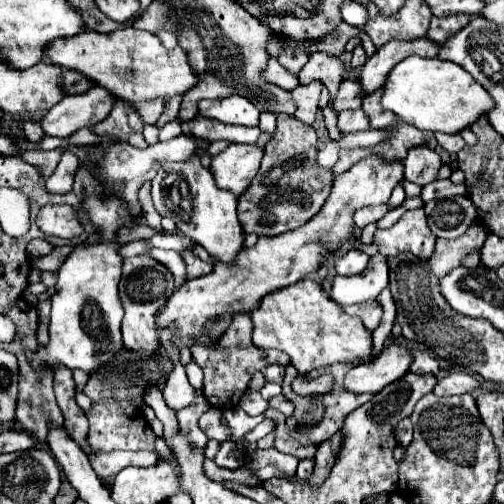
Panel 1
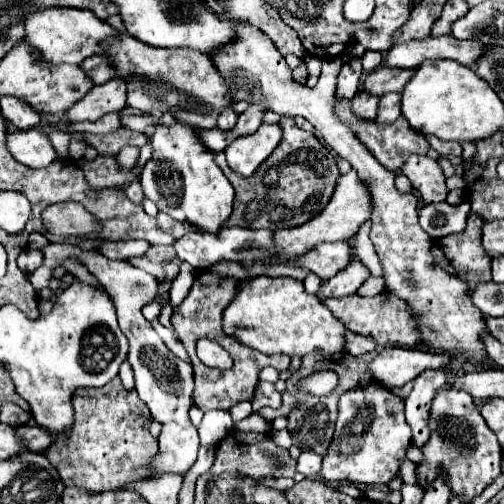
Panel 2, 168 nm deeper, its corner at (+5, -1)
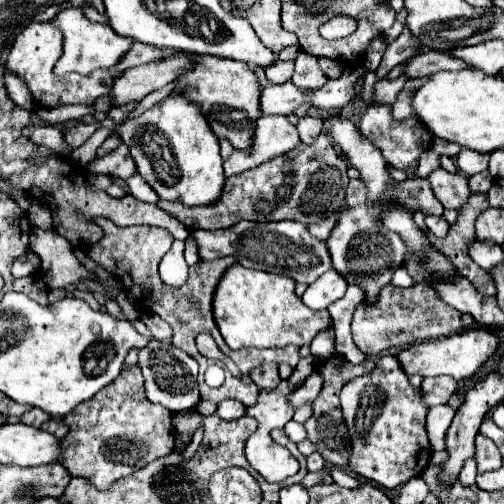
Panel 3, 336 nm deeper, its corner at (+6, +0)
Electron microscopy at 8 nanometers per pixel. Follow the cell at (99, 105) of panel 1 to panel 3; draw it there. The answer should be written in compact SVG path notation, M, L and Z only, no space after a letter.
M176 53L168 59L124 71L120 77L114 79L114 85L110 89L112 105L120 107L130 101L140 101L148 93L172 83L188 67L190 59L182 53Z

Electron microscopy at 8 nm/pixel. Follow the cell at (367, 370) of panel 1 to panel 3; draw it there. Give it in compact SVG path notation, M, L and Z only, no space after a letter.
M476 327L476 329L466 329L464 333L456 333L456 335L450 335L444 339L412 345L404 351L398 351L396 359L400 361L400 365L408 377L412 377L412 375L422 375L422 377L450 375L456 381L460 381L464 377L474 375L478 371L478 367L482 363L486 363L486 359L496 351L496 347L498 347L498 337L482 327Z

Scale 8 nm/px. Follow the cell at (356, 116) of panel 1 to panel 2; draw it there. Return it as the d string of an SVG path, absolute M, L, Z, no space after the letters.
M359 92L353 100L351 100L351 106L353 106L353 112L365 120L375 120L377 118L377 102L379 102L379 96L371 96L371 94L365 94L365 92Z

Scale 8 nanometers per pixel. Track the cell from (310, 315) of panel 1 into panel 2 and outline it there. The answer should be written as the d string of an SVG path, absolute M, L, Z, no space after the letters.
M257 276L239 282L237 296L223 312L223 332L263 354L335 354L345 348L345 326L341 320L337 320L317 296L307 294L303 284L295 278Z

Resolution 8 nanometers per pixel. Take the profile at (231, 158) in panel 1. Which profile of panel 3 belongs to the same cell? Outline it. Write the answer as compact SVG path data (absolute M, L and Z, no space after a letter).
M268 115L258 117L250 151L234 149L234 153L224 161L224 173L226 177L238 175L242 171L254 169L280 153L286 153L288 149L294 149L298 145L300 137L296 133L296 127L288 123L284 115Z

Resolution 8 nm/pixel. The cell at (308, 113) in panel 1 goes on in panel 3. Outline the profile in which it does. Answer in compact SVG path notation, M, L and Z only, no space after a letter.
M302 117L296 127L304 143L312 143L322 133L322 121L318 117Z

